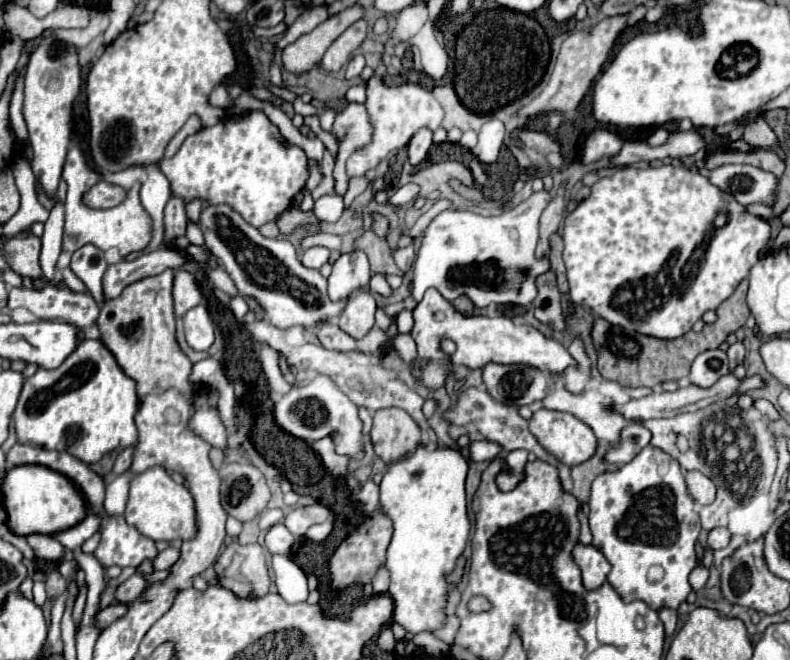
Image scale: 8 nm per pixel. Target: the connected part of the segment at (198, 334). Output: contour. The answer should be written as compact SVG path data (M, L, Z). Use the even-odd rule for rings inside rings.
M201 303L199 307L193 307L183 315L183 327L185 327L185 339L195 351L207 351L215 339L215 325L211 321L211 315L207 311L207 305Z

